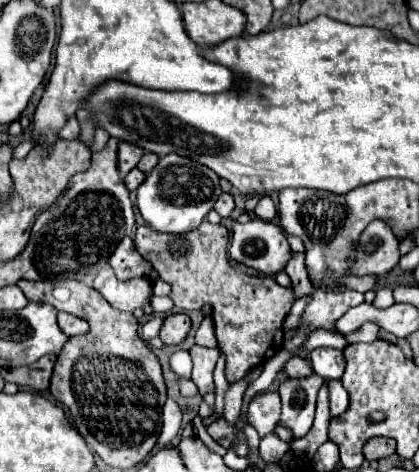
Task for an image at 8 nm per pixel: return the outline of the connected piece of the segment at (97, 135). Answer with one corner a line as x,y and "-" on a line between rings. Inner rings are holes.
94,124
94,138
92,138
92,142
90,142
92,146
88,146
90,152
92,152
92,154
100,152
100,150
106,146
108,140
110,140
110,134
108,134
102,126
96,126
96,124

